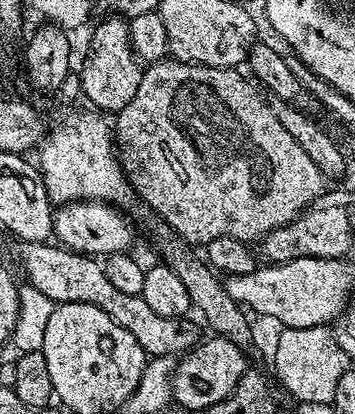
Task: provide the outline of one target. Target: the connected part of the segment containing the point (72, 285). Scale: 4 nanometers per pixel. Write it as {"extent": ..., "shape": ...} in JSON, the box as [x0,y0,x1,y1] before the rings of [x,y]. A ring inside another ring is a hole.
{"extent":[19,242,202,358],"shape":[[[25,242],[19,248],[20,261],[28,277],[29,286],[38,289],[51,301],[61,305],[90,303],[106,311],[106,315],[110,315],[110,319],[114,319],[118,327],[126,327],[126,331],[130,331],[130,335],[138,339],[138,347],[142,347],[142,351],[149,358],[175,358],[177,355],[187,353],[189,349],[195,349],[200,344],[202,334],[200,334],[199,324],[196,326],[188,317],[154,315],[154,311],[147,305],[144,297],[126,295],[118,291],[118,287],[110,283],[106,271],[97,258],[87,253],[74,253],[70,249],[47,242]]]}

